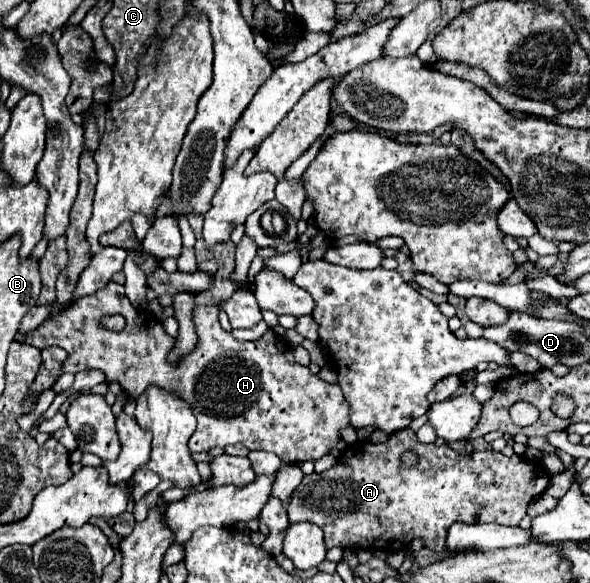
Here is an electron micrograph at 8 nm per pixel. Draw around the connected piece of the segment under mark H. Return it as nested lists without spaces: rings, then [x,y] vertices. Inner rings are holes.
[[[108,282],[108,284],[106,284],[102,290],[98,290],[96,294],[84,296],[84,298],[76,300],[76,304],[70,304],[68,308],[64,308],[64,312],[58,312],[56,318],[46,320],[44,324],[40,324],[40,328],[28,332],[28,338],[60,338],[60,346],[68,352],[68,362],[66,362],[68,366],[64,366],[62,372],[78,374],[80,370],[98,368],[98,370],[102,370],[102,372],[106,374],[106,382],[118,382],[118,384],[122,386],[122,390],[124,390],[130,398],[134,398],[134,400],[140,398],[142,392],[144,392],[150,384],[152,384],[152,386],[158,386],[158,388],[162,388],[162,390],[166,390],[166,392],[172,392],[174,396],[184,398],[184,400],[192,406],[192,410],[194,410],[194,414],[196,414],[196,418],[198,418],[198,422],[200,422],[200,426],[196,428],[196,432],[194,432],[188,442],[191,453],[208,452],[208,450],[214,448],[214,446],[222,446],[222,448],[224,448],[224,446],[228,446],[228,444],[244,444],[248,450],[268,450],[268,452],[274,452],[274,454],[278,454],[286,464],[288,464],[288,462],[300,464],[300,462],[304,462],[304,460],[318,460],[318,458],[322,458],[324,454],[328,454],[328,452],[342,440],[340,430],[346,428],[346,426],[350,426],[350,406],[348,406],[348,400],[342,396],[340,386],[338,386],[338,384],[328,384],[328,382],[320,380],[318,376],[314,376],[314,374],[308,370],[308,366],[296,364],[296,362],[294,362],[294,356],[292,356],[292,348],[290,348],[280,336],[276,336],[274,332],[266,332],[266,334],[264,334],[260,340],[256,340],[256,342],[238,342],[238,340],[234,340],[228,332],[222,332],[220,322],[218,322],[218,308],[216,308],[216,306],[196,306],[196,308],[194,308],[194,314],[192,314],[192,320],[194,320],[194,324],[196,324],[196,334],[198,334],[196,348],[194,348],[190,354],[186,354],[184,358],[180,358],[178,364],[172,364],[172,362],[168,362],[168,354],[170,354],[170,350],[176,346],[176,338],[172,338],[172,336],[166,334],[162,322],[160,322],[158,318],[154,318],[152,312],[148,314],[146,310],[144,310],[144,312],[136,310],[136,308],[130,304],[130,300],[126,298],[124,286],[120,286],[120,284],[116,284],[116,282]],[[108,314],[122,314],[122,316],[126,318],[126,322],[128,322],[126,328],[124,328],[122,332],[102,330],[100,324],[98,324],[98,320],[100,320],[102,316],[108,316]]]

